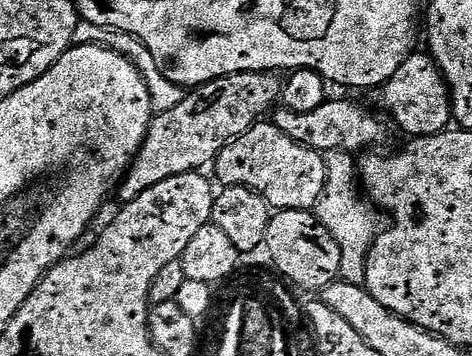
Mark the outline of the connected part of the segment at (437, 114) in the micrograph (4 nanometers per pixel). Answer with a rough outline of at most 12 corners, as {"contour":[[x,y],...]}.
{"contour":[[410,53],[379,87],[410,139],[450,129],[449,85],[428,53]]}

